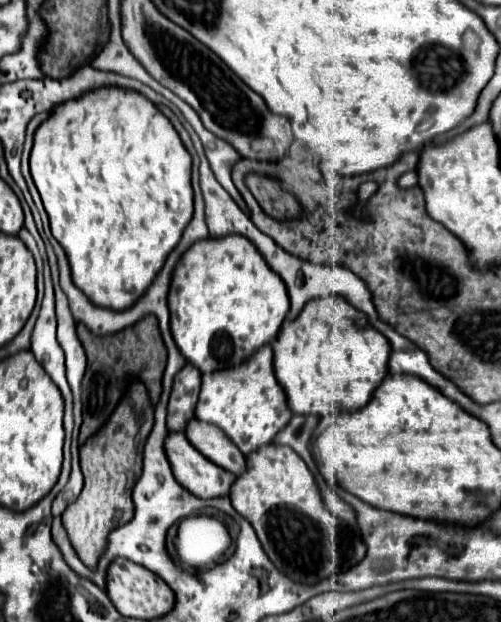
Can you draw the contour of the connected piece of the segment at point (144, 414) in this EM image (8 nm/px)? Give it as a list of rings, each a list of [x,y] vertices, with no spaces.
[[[133,382],[111,414],[103,430],[99,430],[81,448],[81,470],[85,476],[83,490],[75,504],[69,504],[63,514],[63,524],[71,546],[79,560],[95,570],[99,556],[105,552],[107,538],[113,528],[127,524],[133,518],[131,490],[141,476],[143,466],[143,446],[153,428],[153,406],[149,394],[141,382]]]

